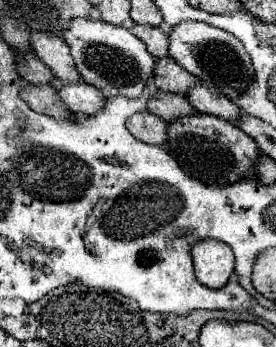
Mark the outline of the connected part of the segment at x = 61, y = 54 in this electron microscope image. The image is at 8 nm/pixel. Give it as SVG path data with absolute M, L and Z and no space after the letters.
M44 32L32 34L32 48L36 56L54 72L54 76L66 84L80 82L82 76L74 64L74 58L70 56L70 48L62 38L48 36Z

